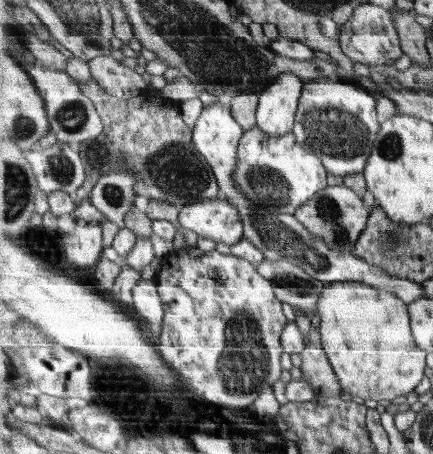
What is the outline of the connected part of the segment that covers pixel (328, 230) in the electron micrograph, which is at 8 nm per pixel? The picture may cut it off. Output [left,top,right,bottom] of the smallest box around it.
[294,185,370,253]

